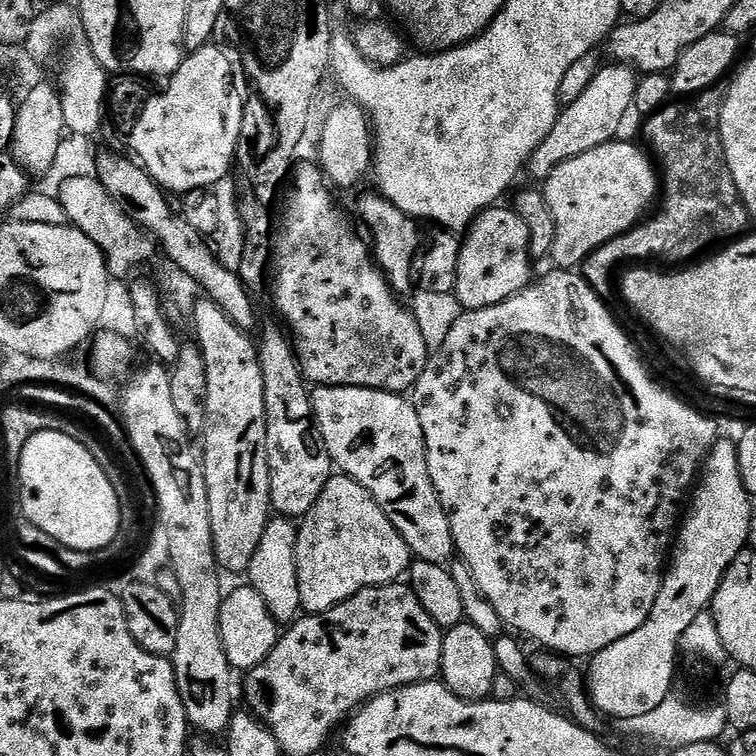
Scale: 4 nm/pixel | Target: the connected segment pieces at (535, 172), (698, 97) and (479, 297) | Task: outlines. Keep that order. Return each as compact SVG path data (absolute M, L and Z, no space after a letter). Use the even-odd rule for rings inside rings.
M608 62L608 65L597 67L594 78L574 103L561 111L554 122L550 134L534 150L530 161L530 172L536 182L543 182L562 162L570 158L578 158L578 154L586 154L586 150L594 150L603 144L610 144L621 135L620 127L624 124L628 112L633 111L632 103L636 93L638 73L635 68L623 62Z
M713 86L676 102L680 104L670 102L656 109L654 116L660 119L660 132L646 129L643 143L650 149L662 177L660 213L649 215L635 228L596 248L595 255L608 260L610 267L652 262L648 260L691 261L695 252L710 247L715 240L728 242L745 231L743 228L750 223L750 217L734 182L734 174L730 174L720 137L723 100L723 89Z
M493 206L487 208L485 212L479 212L476 220L467 228L466 235L463 237L458 254L458 282L454 293L454 300L461 305L461 309L473 312L482 310L486 306L494 306L498 302L506 302L514 294L533 283L532 263L534 257L528 250L530 242L530 230L526 230L526 222L511 207Z

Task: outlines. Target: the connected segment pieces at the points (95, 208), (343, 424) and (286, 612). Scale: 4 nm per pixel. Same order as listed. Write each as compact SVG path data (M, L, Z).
M97 177L70 178L63 182L59 200L66 210L68 224L82 230L102 250L108 264L109 277L128 276L139 264L144 264L154 252L154 244L127 214L120 209L120 203L100 184Z
M316 386L311 389L310 395L316 431L333 465L372 495L398 534L402 534L415 559L447 565L454 556L452 531L446 510L434 490L434 482L430 482L422 422L418 422L418 414L411 399L394 392L379 392L377 388Z
M269 519L266 530L262 530L262 542L258 542L258 550L254 550L254 558L246 570L247 583L262 594L262 602L266 602L270 614L280 626L293 623L302 612L296 569L296 529L297 525L291 519Z

